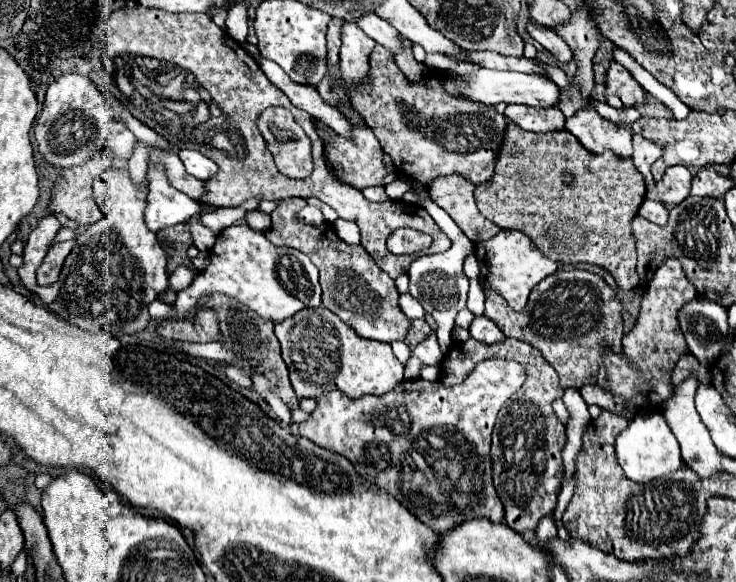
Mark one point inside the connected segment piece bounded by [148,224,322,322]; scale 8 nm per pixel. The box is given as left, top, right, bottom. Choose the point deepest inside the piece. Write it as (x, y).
(276, 283)

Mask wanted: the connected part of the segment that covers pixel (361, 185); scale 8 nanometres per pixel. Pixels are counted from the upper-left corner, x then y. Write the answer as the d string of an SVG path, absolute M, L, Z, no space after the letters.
M354 126L354 138L356 138L356 142L350 142L350 140L342 138L340 134L334 134L330 144L326 146L326 160L332 166L344 170L342 176L346 182L350 182L358 190L364 190L368 186L386 186L388 182L398 178L398 174L400 174L398 168L390 162L388 154L384 154L382 146L378 144L376 136L368 130L368 126L364 126L364 128Z

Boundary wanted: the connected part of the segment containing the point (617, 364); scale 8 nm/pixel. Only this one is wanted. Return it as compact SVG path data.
M676 258L664 260L648 288L646 294L642 296L640 304L640 314L638 314L638 324L624 336L622 340L622 354L614 354L606 350L604 362L600 366L598 374L598 384L610 390L616 396L622 396L628 402L628 412L626 418L630 420L638 410L656 410L658 404L672 394L672 384L670 384L670 372L678 358L688 352L684 336L680 334L676 314L680 306L688 300L696 298L696 290L692 282L686 278L682 262Z

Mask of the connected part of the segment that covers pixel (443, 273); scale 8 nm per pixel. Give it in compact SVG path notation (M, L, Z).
M420 198L418 204L438 222L438 226L442 228L442 232L452 240L452 248L442 252L442 254L426 254L426 256L418 256L410 268L408 268L408 278L410 278L410 288L408 292L422 304L422 308L434 316L434 320L438 322L438 332L436 332L436 338L438 338L438 344L440 344L440 350L444 354L448 354L450 346L452 346L452 340L450 340L450 330L454 328L454 318L460 310L466 308L466 298L468 298L468 276L464 274L462 270L462 260L474 252L474 244L468 242L468 238L464 236L464 232L456 226L456 222L452 222L452 218L442 210L438 208L432 200L428 198Z

